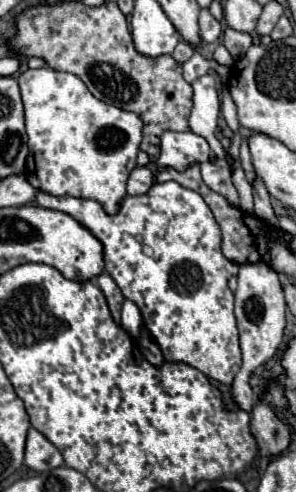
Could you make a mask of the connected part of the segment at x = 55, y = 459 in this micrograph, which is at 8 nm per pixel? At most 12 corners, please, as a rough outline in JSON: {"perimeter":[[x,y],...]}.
{"perimeter":[[36,429],[28,431],[24,463],[34,471],[64,465],[62,453]]}

